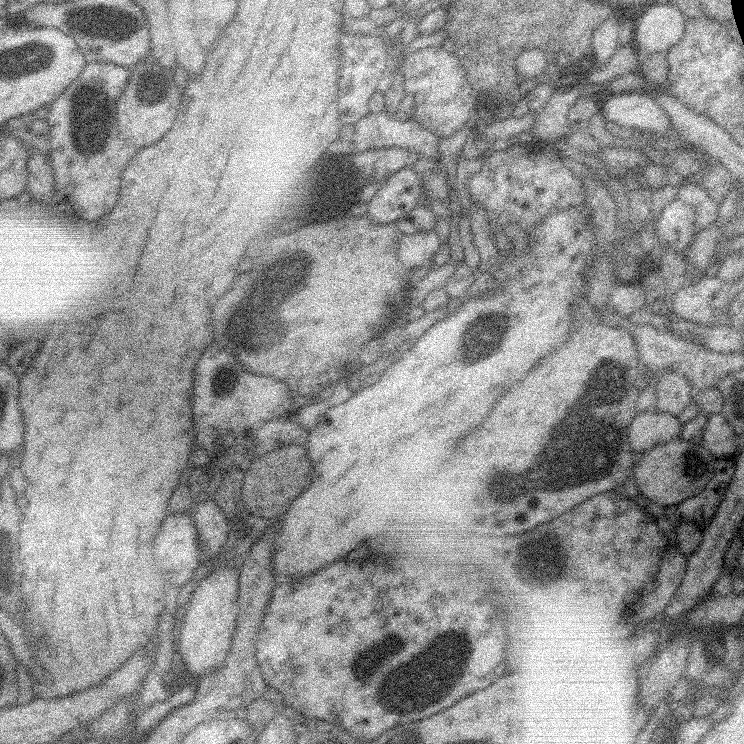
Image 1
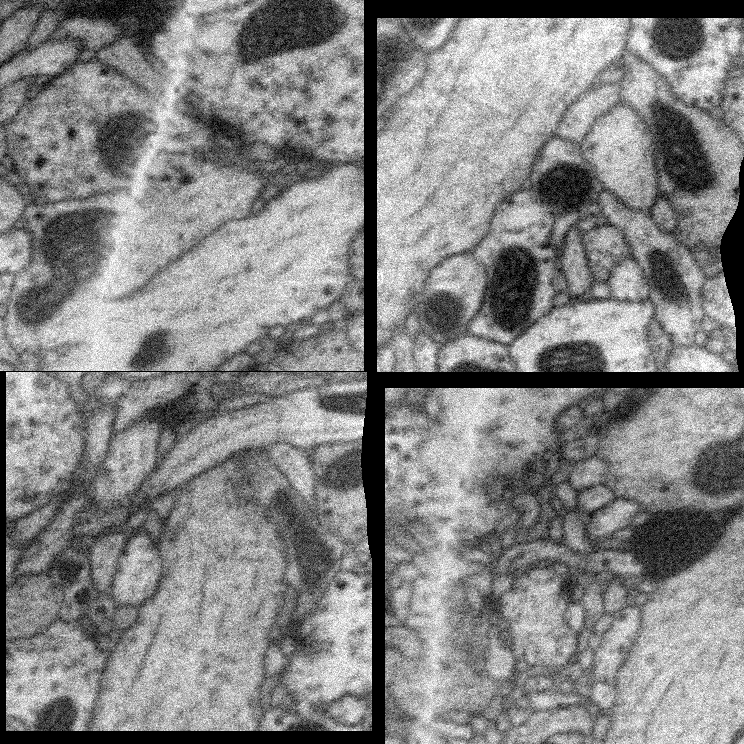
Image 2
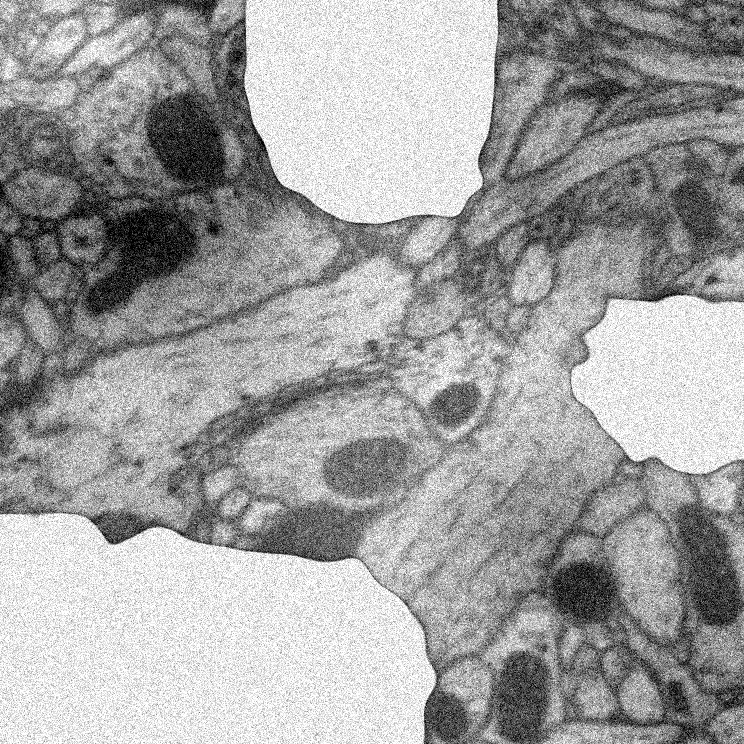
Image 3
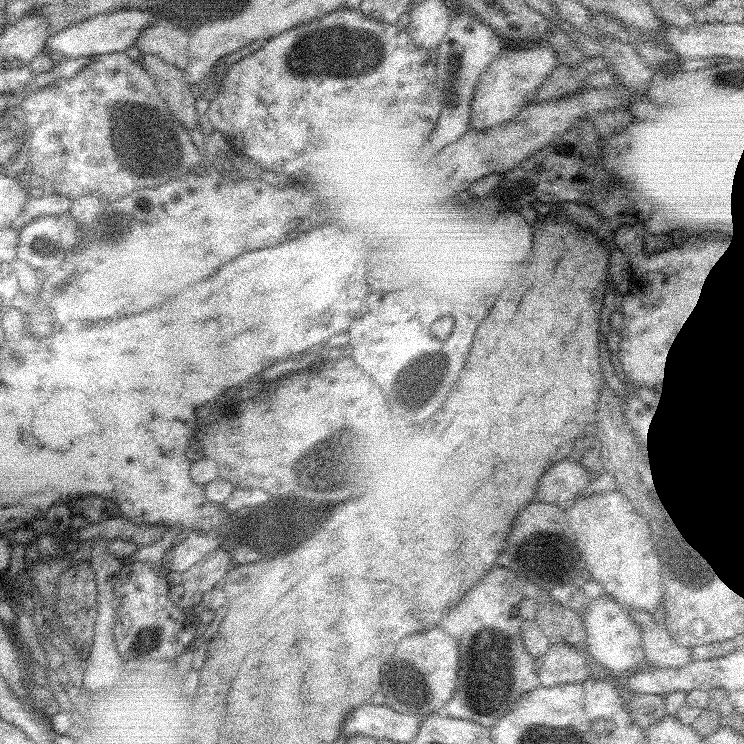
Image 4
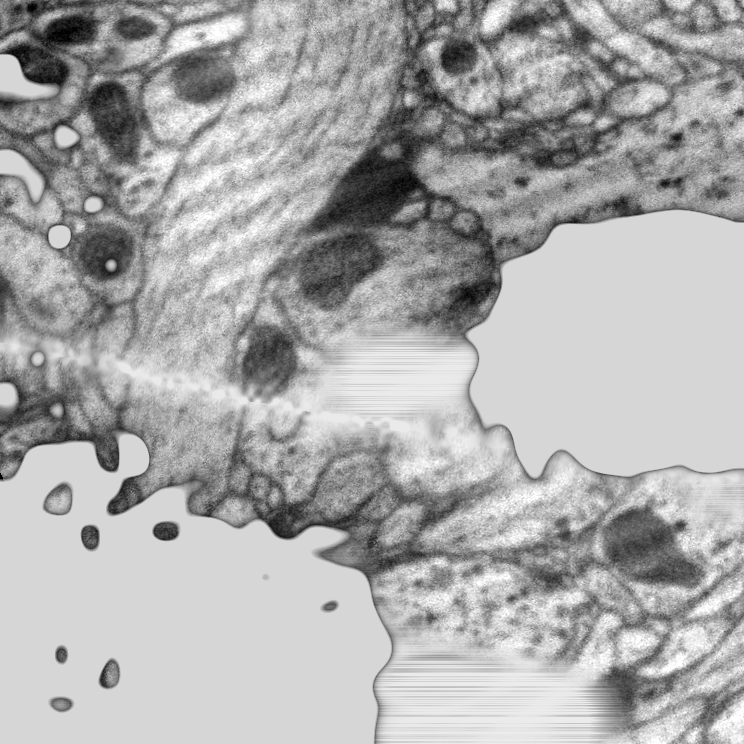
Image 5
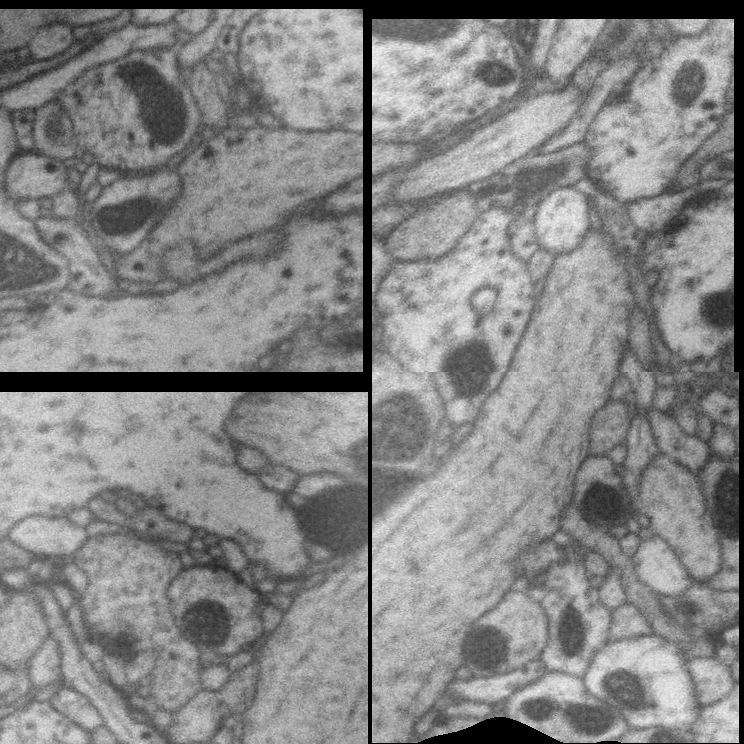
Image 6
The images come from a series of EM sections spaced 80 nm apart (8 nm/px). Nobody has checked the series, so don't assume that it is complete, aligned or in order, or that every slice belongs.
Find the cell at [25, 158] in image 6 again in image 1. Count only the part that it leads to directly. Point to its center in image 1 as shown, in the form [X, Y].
[670, 472]

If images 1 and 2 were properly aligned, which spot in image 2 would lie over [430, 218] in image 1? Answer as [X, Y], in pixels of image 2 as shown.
[575, 496]

